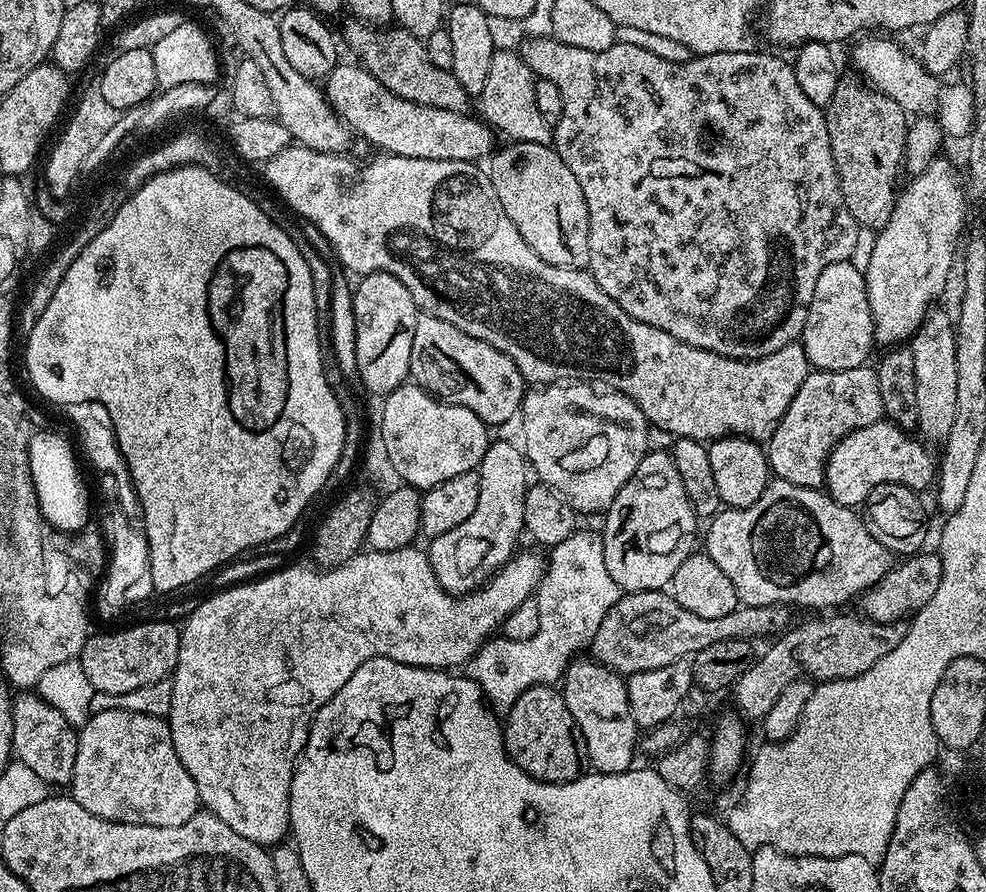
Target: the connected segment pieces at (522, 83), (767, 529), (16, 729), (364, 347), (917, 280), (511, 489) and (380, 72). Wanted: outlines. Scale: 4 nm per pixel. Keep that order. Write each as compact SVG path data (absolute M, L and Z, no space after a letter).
M504 46L497 47L493 60L490 62L490 74L486 77L486 87L478 98L479 115L485 124L500 132L509 141L538 142L552 144L554 128L542 118L538 110L538 101L534 98L534 86L538 77L530 70L530 66L520 57L519 51L512 52Z
M773 479L768 483L754 506L724 508L711 517L709 524L712 525L708 533L702 536L703 551L734 582L736 599L741 605L801 604L804 608L832 610L835 604L862 597L894 565L893 553L870 534L859 511L834 502L827 491L794 486L794 482L785 480Z
M24 690L12 701L12 751L19 763L30 766L45 784L71 785L78 732L66 718L35 691Z
M369 272L361 275L359 280L360 285L357 283L352 293L356 323L356 376L370 391L387 394L409 379L412 370L410 350L414 346L418 309L410 290L406 290L406 286L398 278L394 278L394 274Z
M944 158L934 159L922 174L911 177L907 183L909 184L905 188L903 185L902 191L897 195L890 218L875 233L876 241L868 252L868 268L863 269L870 314L874 322L874 340L877 345L884 344L883 346L900 346L911 341L930 309L945 295L948 283L944 273L948 269L952 243L960 240L956 236L959 233L960 219L968 220L970 216L968 204L964 201L965 185L960 185L960 176L950 161Z
M493 439L489 443L486 454L480 460L480 493L478 506L474 514L462 522L462 526L454 526L454 530L446 530L446 534L431 537L427 545L428 561L438 578L438 582L453 596L459 598L475 592L483 584L495 576L496 571L507 564L517 551L516 539L524 532L524 511L526 510L526 494L530 483L530 465L521 449L516 448L508 440Z
M348 18L344 24L344 40L353 52L361 68L364 68L382 86L386 86L394 94L406 98L410 102L418 102L422 106L434 106L438 110L454 110L468 112L470 97L462 90L462 82L454 78L447 68L434 66L430 62L430 54L426 54L424 42L399 26L376 27L365 24L362 20Z

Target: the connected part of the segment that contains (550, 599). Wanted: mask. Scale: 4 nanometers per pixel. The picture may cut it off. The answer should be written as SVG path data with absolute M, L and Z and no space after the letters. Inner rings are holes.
M577 529L570 538L551 549L550 561L545 565L544 574L534 593L538 606L539 626L534 635L524 639L510 639L505 636L494 636L485 641L483 647L471 657L465 665L465 675L483 690L492 710L506 716L514 702L534 685L555 685L563 679L569 664L583 647L589 647L598 626L620 600L622 595L619 586L614 582L606 568L604 537L599 531Z

